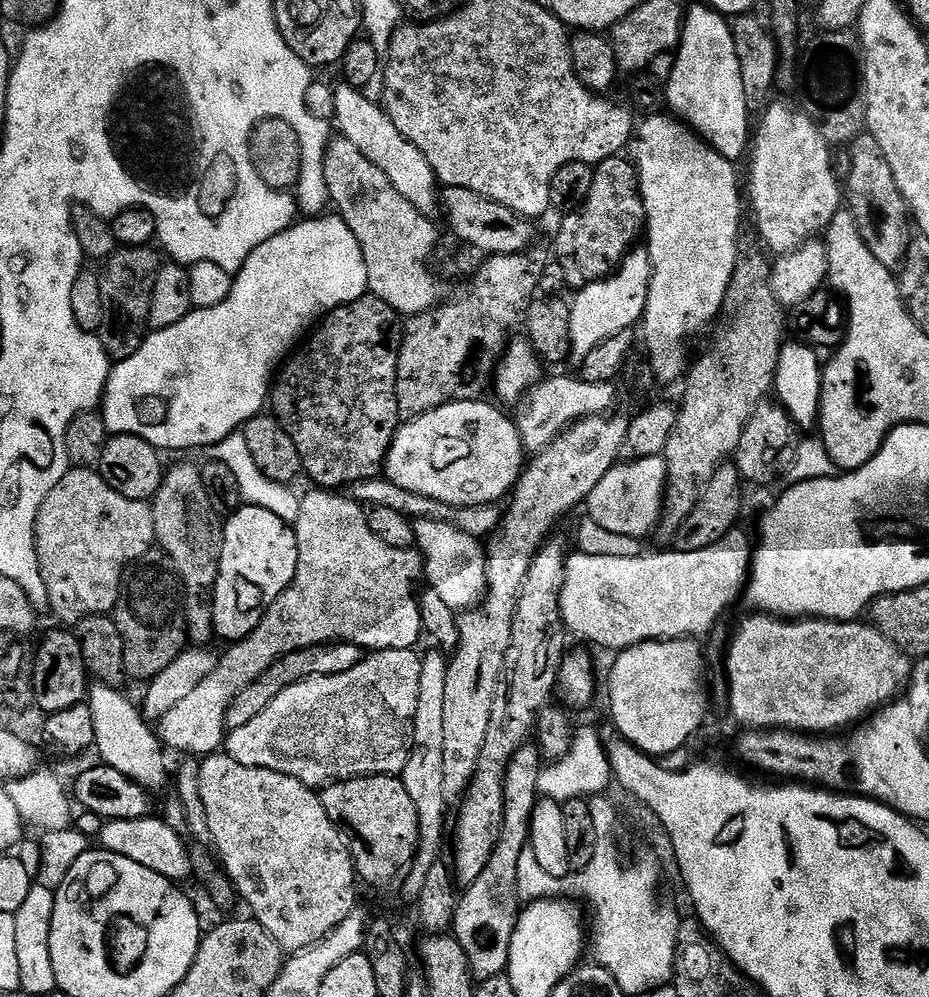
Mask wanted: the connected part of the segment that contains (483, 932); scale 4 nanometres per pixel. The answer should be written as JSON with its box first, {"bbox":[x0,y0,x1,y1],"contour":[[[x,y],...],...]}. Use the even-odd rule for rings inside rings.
{"bbox":[451,747,542,981],"contour":[[[539,747],[519,748],[506,770],[504,783],[504,825],[500,831],[498,846],[486,862],[486,870],[474,878],[474,882],[463,889],[456,912],[452,916],[451,935],[466,950],[470,970],[477,981],[495,976],[503,976],[508,970],[510,942],[514,938],[516,920],[522,911],[522,901],[518,894],[518,862],[522,850],[529,847],[532,815],[538,799],[538,780],[542,769]]]}

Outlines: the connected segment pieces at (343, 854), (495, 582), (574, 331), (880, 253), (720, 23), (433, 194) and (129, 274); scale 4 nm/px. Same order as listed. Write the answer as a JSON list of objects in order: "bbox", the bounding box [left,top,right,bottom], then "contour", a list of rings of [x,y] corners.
[{"bbox":[200,754,358,954],"contour":[[[213,754],[203,757],[200,766],[200,797],[202,806],[206,806],[206,822],[210,822],[210,834],[212,844],[216,852],[220,855],[220,860],[224,863],[222,868],[223,875],[227,876],[232,882],[233,889],[252,907],[251,915],[271,934],[274,942],[284,949],[285,953],[291,954],[306,950],[312,944],[317,944],[319,940],[329,936],[334,929],[350,914],[357,911],[356,888],[352,883],[357,883],[358,877],[356,867],[352,861],[352,851],[348,849],[348,841],[341,829],[337,828],[335,822],[326,814],[326,806],[322,803],[319,795],[313,789],[307,788],[298,778],[290,778],[286,774],[278,774],[269,768],[251,768],[242,766],[242,762],[234,762],[227,754]]]},{"bbox":[442,415,629,802],"contour":[[[612,415],[587,416],[585,420],[571,425],[567,432],[557,436],[542,451],[531,457],[530,463],[520,474],[514,493],[507,501],[508,513],[503,513],[500,527],[487,541],[487,592],[479,610],[465,611],[459,617],[460,641],[455,652],[451,653],[446,670],[446,698],[442,709],[442,790],[449,802],[459,801],[474,778],[478,754],[482,754],[482,742],[486,742],[486,726],[490,726],[490,706],[494,706],[494,690],[498,690],[498,678],[502,674],[502,662],[510,644],[520,591],[526,582],[526,574],[530,574],[530,562],[536,557],[545,540],[553,535],[552,527],[567,512],[574,511],[579,504],[581,507],[594,486],[598,486],[598,482],[602,482],[602,478],[606,478],[609,470],[616,467],[621,459],[620,451],[622,442],[626,442],[629,417]]]},{"bbox":[570,246,652,362],"contour":[[[636,246],[611,276],[579,289],[573,295],[576,297],[570,300],[571,359],[576,362],[584,360],[598,342],[606,342],[606,338],[614,338],[614,334],[635,329],[644,319],[651,281],[652,263],[648,249]]]},{"bbox":[846,136,910,269],"contour":[[[856,136],[846,153],[850,160],[850,174],[846,181],[847,207],[854,222],[858,222],[860,237],[866,242],[870,254],[874,254],[882,266],[895,269],[903,265],[908,255],[910,213],[904,195],[898,190],[898,182],[894,182],[894,170],[890,170],[890,162],[886,162],[886,154],[882,154],[882,146],[878,146],[878,138],[873,136]]]},{"bbox":[666,2,750,162],"contour":[[[704,2],[689,7],[684,14],[680,46],[674,55],[674,74],[670,74],[666,85],[666,104],[669,109],[672,107],[671,115],[687,124],[722,158],[733,162],[740,162],[743,156],[745,159],[750,148],[750,113],[729,17],[715,12]]]},{"bbox":[334,82,438,217],"contour":[[[340,82],[335,85],[335,90],[334,124],[340,127],[339,135],[354,142],[354,146],[358,146],[358,150],[366,154],[366,158],[370,158],[370,162],[374,162],[374,166],[378,166],[378,170],[386,174],[386,178],[390,178],[392,188],[398,190],[398,194],[402,194],[402,198],[406,198],[410,206],[414,206],[424,216],[435,217],[435,212],[436,215],[438,212],[438,181],[430,162],[426,162],[426,154],[422,154],[418,146],[411,144],[402,134],[402,130],[398,130],[394,122],[390,122],[383,107],[377,101],[375,104],[370,97],[364,96],[368,94],[361,89]]]},{"bbox":[98,247,162,362],"contour":[[[155,247],[125,248],[112,253],[99,269],[100,289],[102,290],[102,326],[98,333],[108,359],[119,362],[130,358],[142,346],[149,331],[148,315],[150,298],[154,290],[154,278],[160,269],[162,256]]]}]

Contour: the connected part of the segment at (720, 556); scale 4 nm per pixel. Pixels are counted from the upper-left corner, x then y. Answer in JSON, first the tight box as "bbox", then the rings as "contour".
{"bbox":[560,530,753,650],"contour":[[[733,530],[721,543],[706,546],[706,550],[667,551],[645,551],[630,558],[610,558],[573,551],[565,559],[564,581],[560,587],[560,609],[565,629],[580,640],[589,640],[600,648],[615,650],[633,648],[647,640],[683,640],[706,635],[719,622],[720,615],[739,596],[741,599],[750,571],[753,545],[748,545],[740,530]]]}

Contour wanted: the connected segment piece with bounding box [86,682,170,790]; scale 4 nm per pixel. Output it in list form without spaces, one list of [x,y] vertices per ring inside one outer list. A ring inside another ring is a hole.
[[[96,682],[91,685],[86,703],[94,718],[95,751],[100,751],[99,759],[109,768],[126,774],[126,778],[144,789],[160,788],[170,780],[170,768],[168,772],[168,764],[164,761],[165,749],[158,743],[157,733],[144,719],[141,709],[137,705],[135,708],[120,691],[119,687],[110,684]]]

